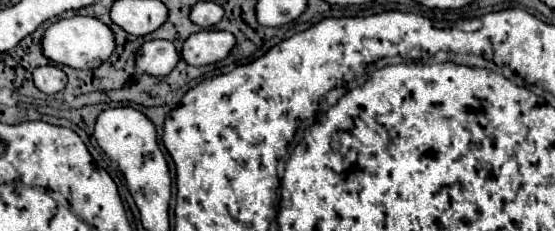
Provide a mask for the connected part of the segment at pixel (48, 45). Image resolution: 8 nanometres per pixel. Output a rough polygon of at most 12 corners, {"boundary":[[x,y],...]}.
{"boundary":[[93,16],[51,24],[41,44],[49,60],[97,68],[115,34]]}

